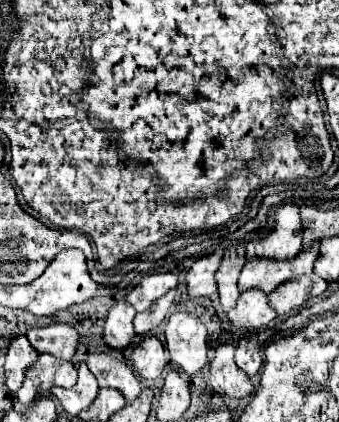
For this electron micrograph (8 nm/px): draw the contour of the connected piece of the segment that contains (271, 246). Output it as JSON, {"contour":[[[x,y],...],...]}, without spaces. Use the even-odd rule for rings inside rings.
{"contour":[[[282,204],[274,214],[276,226],[256,244],[246,246],[246,260],[292,260],[302,250],[302,224],[296,204]]]}

